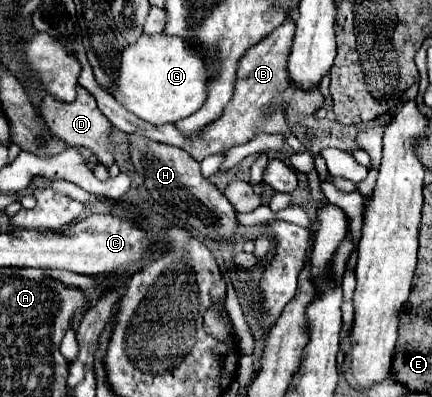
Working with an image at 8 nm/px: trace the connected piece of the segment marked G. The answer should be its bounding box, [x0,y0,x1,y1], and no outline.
[115,33,209,125]

